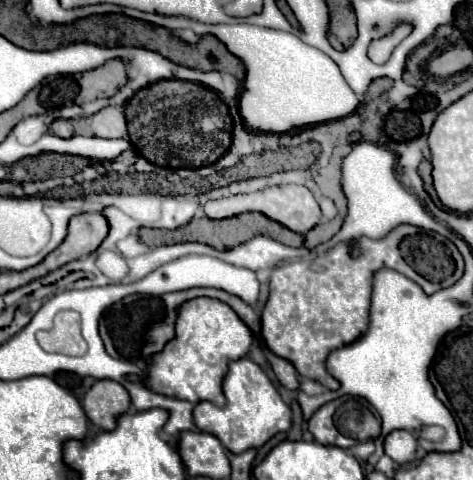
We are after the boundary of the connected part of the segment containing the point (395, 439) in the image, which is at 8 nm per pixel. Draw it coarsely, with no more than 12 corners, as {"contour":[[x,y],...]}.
{"contour":[[393,430],[385,438],[385,454],[397,464],[415,460],[417,436]]}

